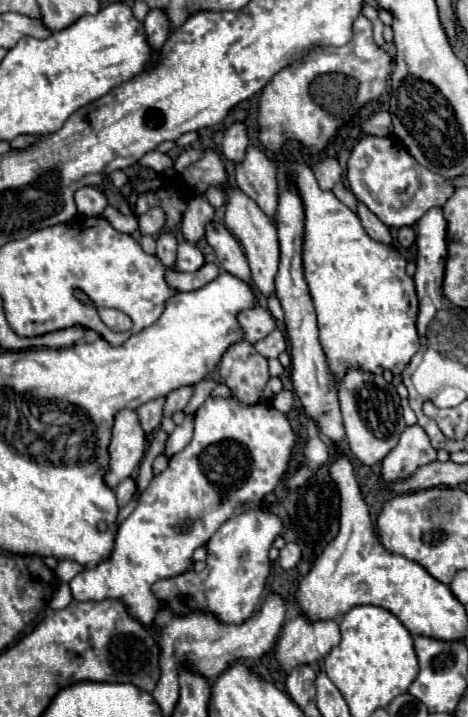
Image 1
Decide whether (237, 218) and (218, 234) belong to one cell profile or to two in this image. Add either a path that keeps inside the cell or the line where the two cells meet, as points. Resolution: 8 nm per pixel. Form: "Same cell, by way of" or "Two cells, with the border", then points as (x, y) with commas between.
Two cells, with the border (224, 224), (237, 237), (237, 240), (241, 243), (241, 246), (243, 247), (244, 253), (246, 254), (251, 269), (253, 281), (252, 285)

